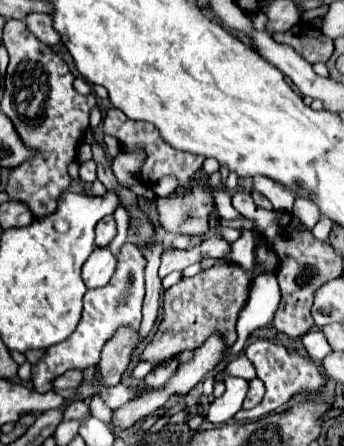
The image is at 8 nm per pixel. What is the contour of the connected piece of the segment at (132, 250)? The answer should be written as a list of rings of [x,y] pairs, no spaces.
[[[124,242],[118,254],[118,266],[112,276],[112,280],[98,290],[88,290],[84,296],[84,312],[82,322],[78,324],[78,330],[62,344],[50,346],[46,354],[32,366],[32,384],[34,390],[40,394],[46,394],[52,390],[52,382],[62,376],[66,370],[72,368],[90,368],[100,362],[100,352],[104,344],[120,330],[120,328],[132,328],[138,332],[140,320],[142,320],[142,300],[144,300],[144,268],[146,258],[142,256],[138,242]]]

